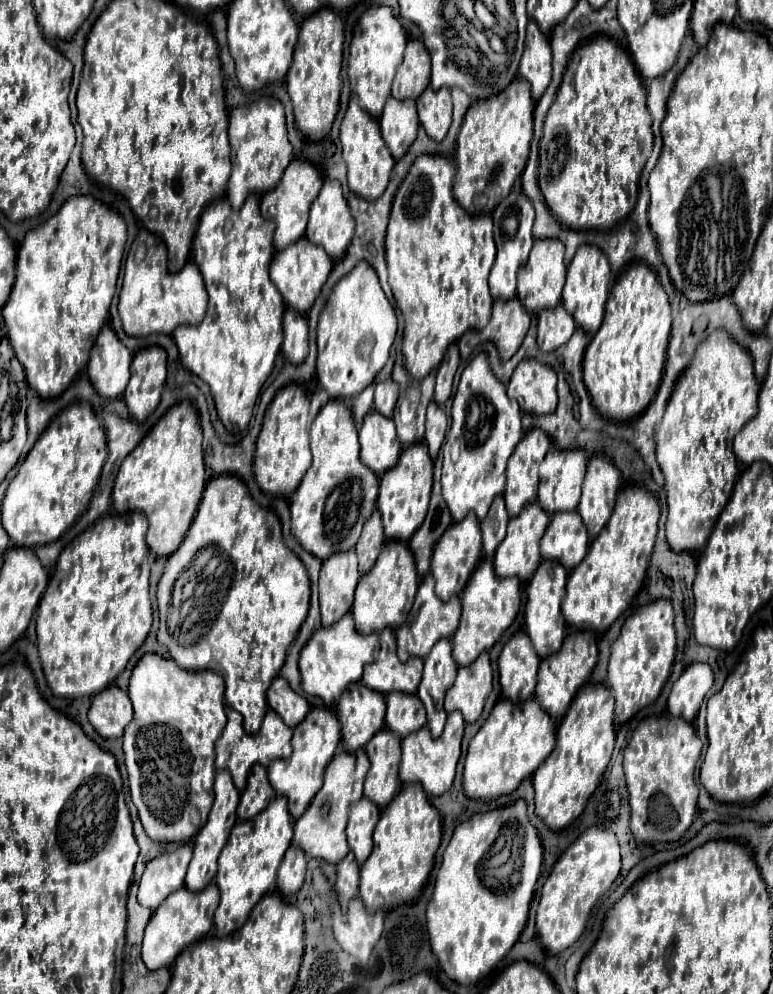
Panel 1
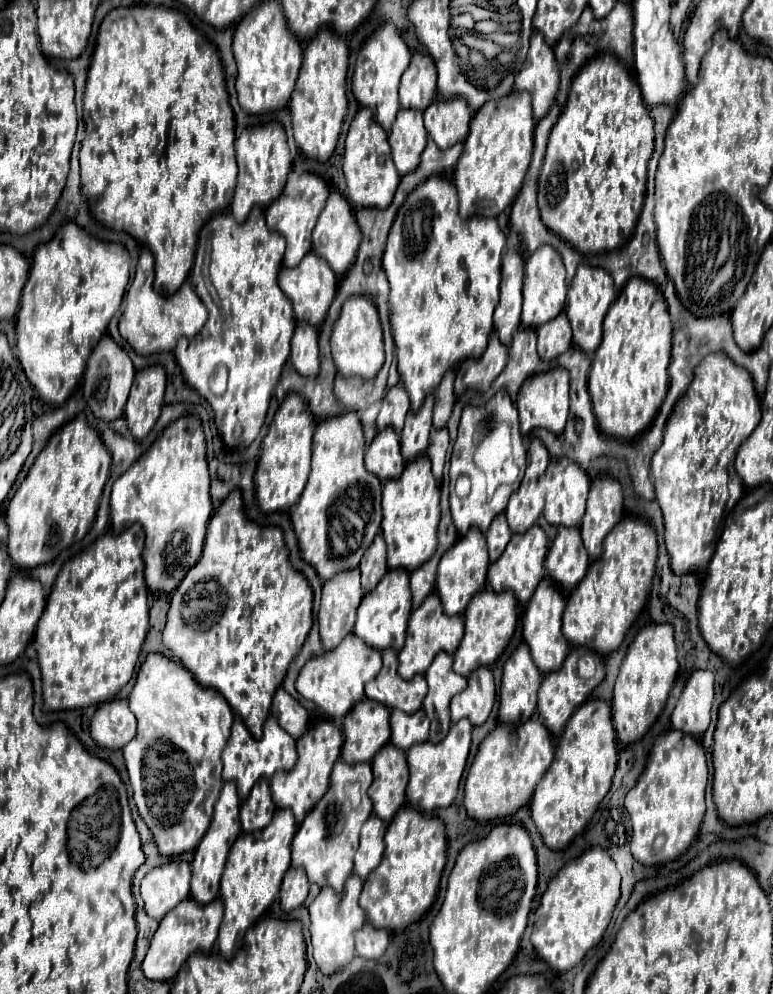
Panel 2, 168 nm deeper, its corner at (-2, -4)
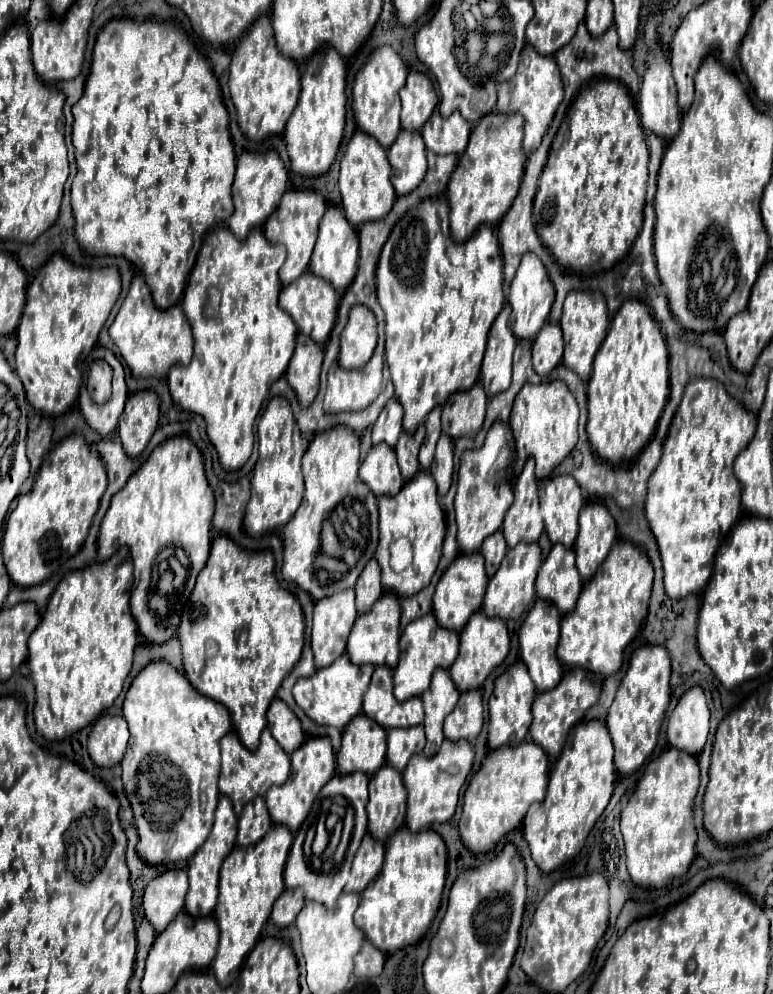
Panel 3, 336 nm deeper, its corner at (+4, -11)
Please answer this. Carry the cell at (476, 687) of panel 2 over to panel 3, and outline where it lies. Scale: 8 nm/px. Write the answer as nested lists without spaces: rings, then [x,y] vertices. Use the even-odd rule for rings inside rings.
[[[478,690],[466,692],[460,696],[456,708],[448,718],[444,720],[444,736],[450,742],[468,740],[474,742],[482,730],[484,722],[484,708],[482,708],[482,696]]]

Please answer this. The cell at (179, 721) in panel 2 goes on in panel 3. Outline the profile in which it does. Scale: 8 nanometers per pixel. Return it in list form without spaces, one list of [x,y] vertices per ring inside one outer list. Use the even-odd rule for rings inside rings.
[[[164,660],[150,662],[130,684],[124,698],[122,716],[130,728],[130,744],[120,762],[126,796],[134,810],[134,828],[138,832],[136,852],[148,864],[168,864],[188,860],[208,838],[218,804],[220,740],[232,728],[230,712],[224,704],[202,696],[176,668]],[[206,794],[208,806],[200,808],[200,796]]]

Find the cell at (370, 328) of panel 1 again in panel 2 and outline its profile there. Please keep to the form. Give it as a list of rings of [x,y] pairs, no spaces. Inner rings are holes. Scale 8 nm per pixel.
[[[366,295],[352,297],[350,301],[346,301],[346,305],[342,305],[342,313],[334,323],[330,335],[330,349],[340,377],[360,377],[360,379],[376,377],[384,361],[384,341],[382,341],[380,313],[372,297]]]

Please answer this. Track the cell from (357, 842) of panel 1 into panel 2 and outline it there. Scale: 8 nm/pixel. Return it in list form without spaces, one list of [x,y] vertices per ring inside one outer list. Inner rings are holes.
[[[374,815],[366,819],[360,831],[360,847],[354,857],[354,873],[358,873],[362,879],[368,877],[368,873],[378,865],[382,859],[382,837],[386,833],[386,823]]]

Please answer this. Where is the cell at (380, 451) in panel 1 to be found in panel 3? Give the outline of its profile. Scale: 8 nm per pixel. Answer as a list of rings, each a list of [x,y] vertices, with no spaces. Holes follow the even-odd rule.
[[[378,444],[368,452],[360,466],[360,478],[376,496],[396,496],[404,486],[396,452],[388,444]]]

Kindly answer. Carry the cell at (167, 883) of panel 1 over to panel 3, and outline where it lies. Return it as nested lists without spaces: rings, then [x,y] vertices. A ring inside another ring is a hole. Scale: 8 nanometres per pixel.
[[[172,868],[158,878],[154,878],[144,892],[142,908],[146,920],[156,932],[166,930],[166,926],[184,910],[184,896],[188,890],[188,876],[180,868]]]

